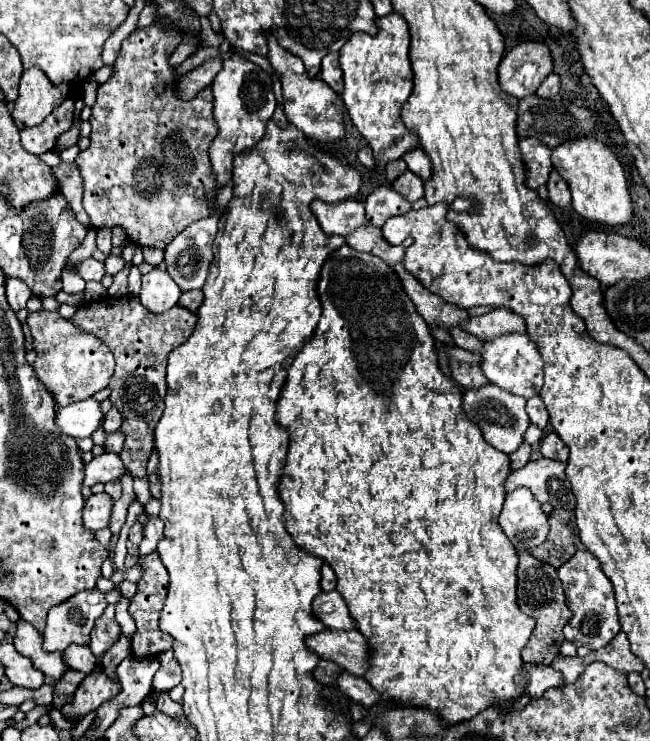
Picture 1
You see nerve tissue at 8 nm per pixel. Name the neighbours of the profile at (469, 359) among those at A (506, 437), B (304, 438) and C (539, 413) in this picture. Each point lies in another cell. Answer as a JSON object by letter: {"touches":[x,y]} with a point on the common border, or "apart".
{"A":{"touches":[477,388]},"B":{"touches":[456,382]},"C":"apart"}

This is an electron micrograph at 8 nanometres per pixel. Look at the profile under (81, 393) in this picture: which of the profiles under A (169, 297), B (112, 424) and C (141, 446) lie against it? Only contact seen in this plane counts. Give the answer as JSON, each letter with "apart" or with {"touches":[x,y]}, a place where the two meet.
{"A":"apart","B":"apart","C":{"touches":[102,342]}}

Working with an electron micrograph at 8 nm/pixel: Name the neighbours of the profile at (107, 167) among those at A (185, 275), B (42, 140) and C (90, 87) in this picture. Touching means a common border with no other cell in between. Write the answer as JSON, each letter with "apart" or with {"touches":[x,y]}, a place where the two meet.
{"A":{"touches":[177,235]},"B":"apart","C":{"touches":[96,96]}}

